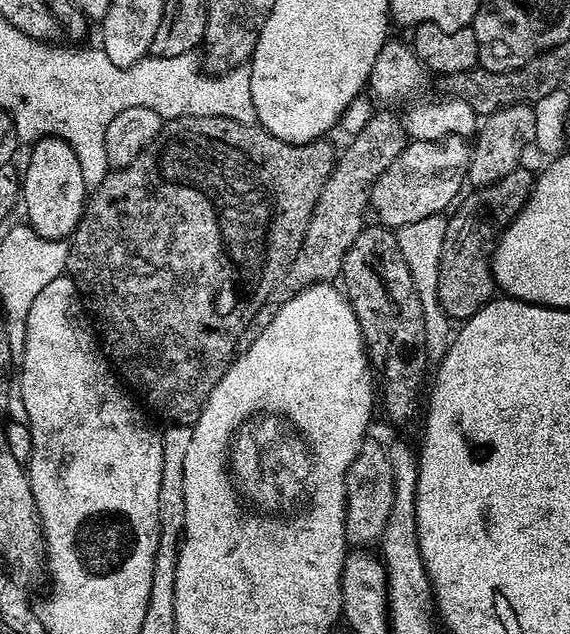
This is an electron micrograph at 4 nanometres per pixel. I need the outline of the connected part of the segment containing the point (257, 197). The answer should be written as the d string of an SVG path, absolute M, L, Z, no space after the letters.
M219 116L171 118L162 125L155 140L151 140L151 144L147 144L147 148L143 148L143 152L139 152L135 160L131 160L131 164L110 169L108 176L98 186L92 187L77 231L68 239L69 255L65 269L68 277L77 286L88 317L99 331L104 353L115 367L116 373L150 411L153 409L159 417L166 418L166 423L189 424L201 413L209 393L213 391L215 384L219 384L238 353L241 338L250 329L249 322L251 326L258 312L266 305L265 297L276 288L280 278L282 281L286 277L293 257L303 244L315 200L319 200L319 192L323 192L323 184L333 170L335 150L327 143L325 140L279 140L279 136L267 132L260 124L236 122Z

